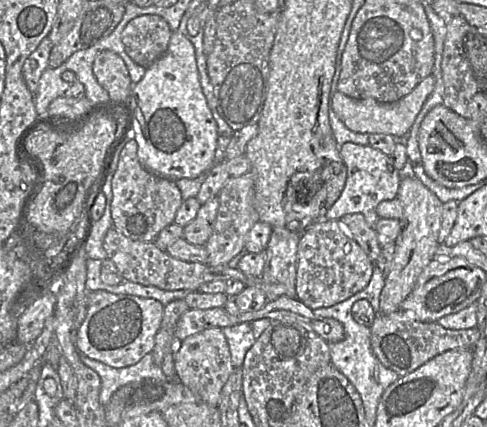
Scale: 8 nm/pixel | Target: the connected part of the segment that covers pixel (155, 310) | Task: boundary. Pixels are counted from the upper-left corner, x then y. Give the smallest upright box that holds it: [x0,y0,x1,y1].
[76,290,164,368]

